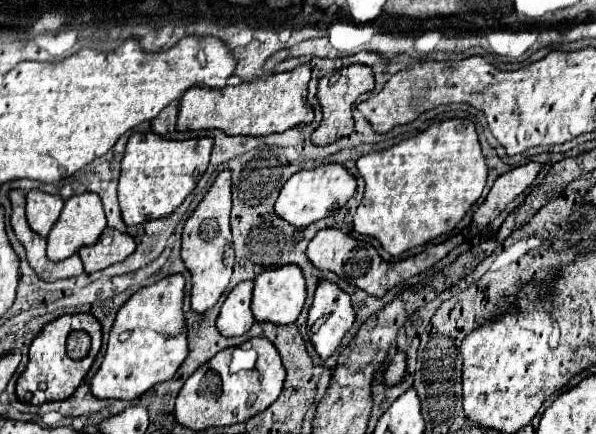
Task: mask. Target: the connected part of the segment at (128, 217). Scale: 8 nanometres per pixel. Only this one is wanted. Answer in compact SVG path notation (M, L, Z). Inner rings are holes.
M133 132L119 176L119 206L123 222L137 226L147 220L169 216L205 174L213 140L209 136L191 140L165 140L155 132Z

